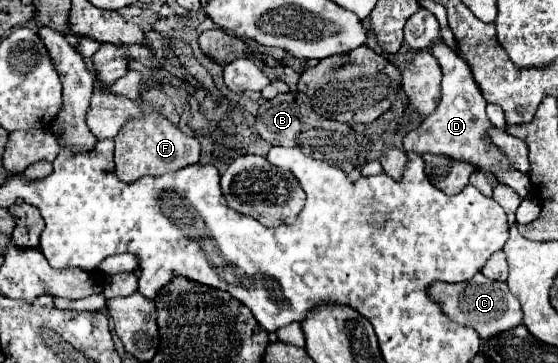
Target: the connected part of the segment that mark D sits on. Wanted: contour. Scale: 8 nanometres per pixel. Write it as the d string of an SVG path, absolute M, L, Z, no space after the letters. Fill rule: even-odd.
M438 38L438 42L434 42L434 46L430 46L428 50L430 54L434 54L442 70L442 98L434 114L430 114L416 130L404 136L404 150L416 154L430 152L450 156L458 162L468 162L478 170L486 170L490 174L494 166L514 170L510 158L506 158L506 154L502 154L502 150L498 150L498 146L490 142L488 130L492 128L492 122L486 116L486 100L482 98L482 92L476 86L468 64L450 46L446 46L442 38Z

